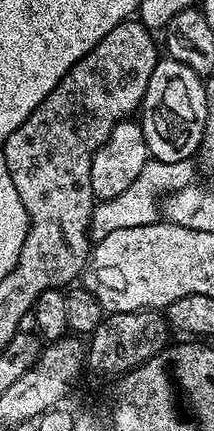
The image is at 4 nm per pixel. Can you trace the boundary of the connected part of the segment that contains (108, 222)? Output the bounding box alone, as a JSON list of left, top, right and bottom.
[91,158,197,241]

